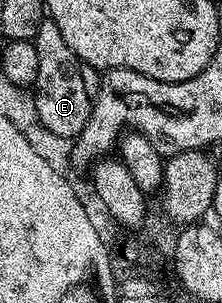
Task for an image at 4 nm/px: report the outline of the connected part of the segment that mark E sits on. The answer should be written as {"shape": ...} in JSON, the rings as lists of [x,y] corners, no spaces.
{"shape":[[[43,19],[33,39],[36,54],[40,54],[40,71],[36,74],[32,93],[40,122],[60,138],[73,141],[88,126],[88,118],[94,109],[94,97],[100,83],[99,69],[84,62],[68,42],[54,21]]]}

